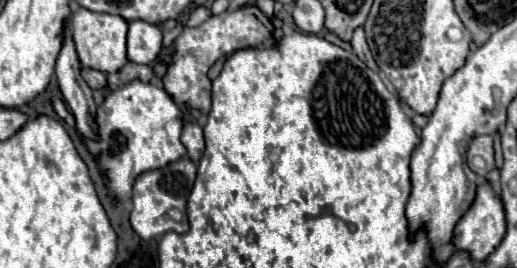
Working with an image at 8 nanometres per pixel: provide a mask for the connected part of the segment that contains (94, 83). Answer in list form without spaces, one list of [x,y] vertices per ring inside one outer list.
[[[82,69],[82,77],[84,81],[90,85],[90,89],[104,89],[106,83],[106,75],[102,71],[92,71],[92,69]]]

